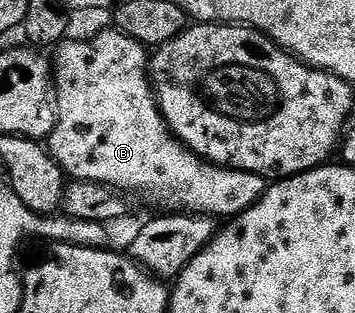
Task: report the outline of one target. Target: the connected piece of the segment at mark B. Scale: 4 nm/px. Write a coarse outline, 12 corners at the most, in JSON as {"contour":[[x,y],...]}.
{"contour":[[115,27],[55,50],[46,148],[73,181],[231,219],[265,178],[205,163]]}

